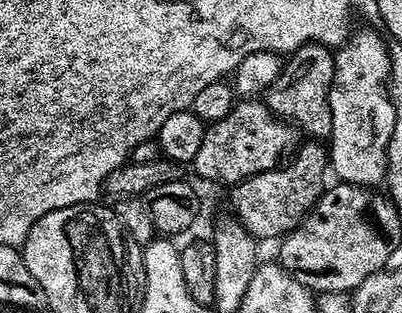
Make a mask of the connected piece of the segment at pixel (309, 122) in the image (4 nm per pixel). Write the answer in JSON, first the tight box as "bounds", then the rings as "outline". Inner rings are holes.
{"bounds":[264,41,334,139],"outline":[[[309,41],[302,45],[296,52],[285,58],[280,75],[276,83],[264,95],[264,104],[271,109],[275,117],[289,123],[295,130],[307,133],[310,139],[329,138],[332,131],[332,107],[330,106],[330,88],[334,78],[334,53],[326,45],[318,45],[315,41]]]}

